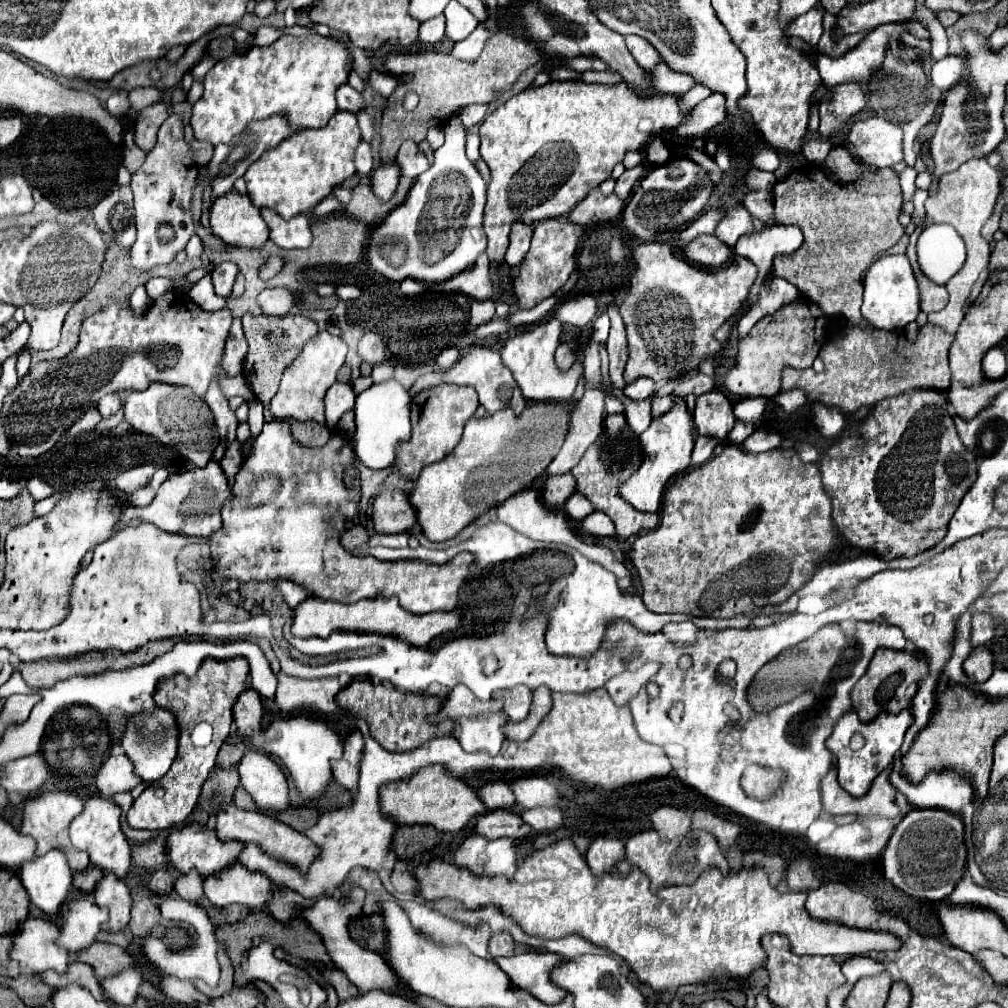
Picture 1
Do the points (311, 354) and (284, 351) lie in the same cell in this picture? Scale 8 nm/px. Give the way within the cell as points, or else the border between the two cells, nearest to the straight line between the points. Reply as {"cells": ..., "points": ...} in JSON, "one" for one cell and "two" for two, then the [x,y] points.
{"cells":"two","points":[[270,404],[278,391],[286,368],[301,353],[303,345],[306,345],[307,341],[315,338],[320,330]]}

